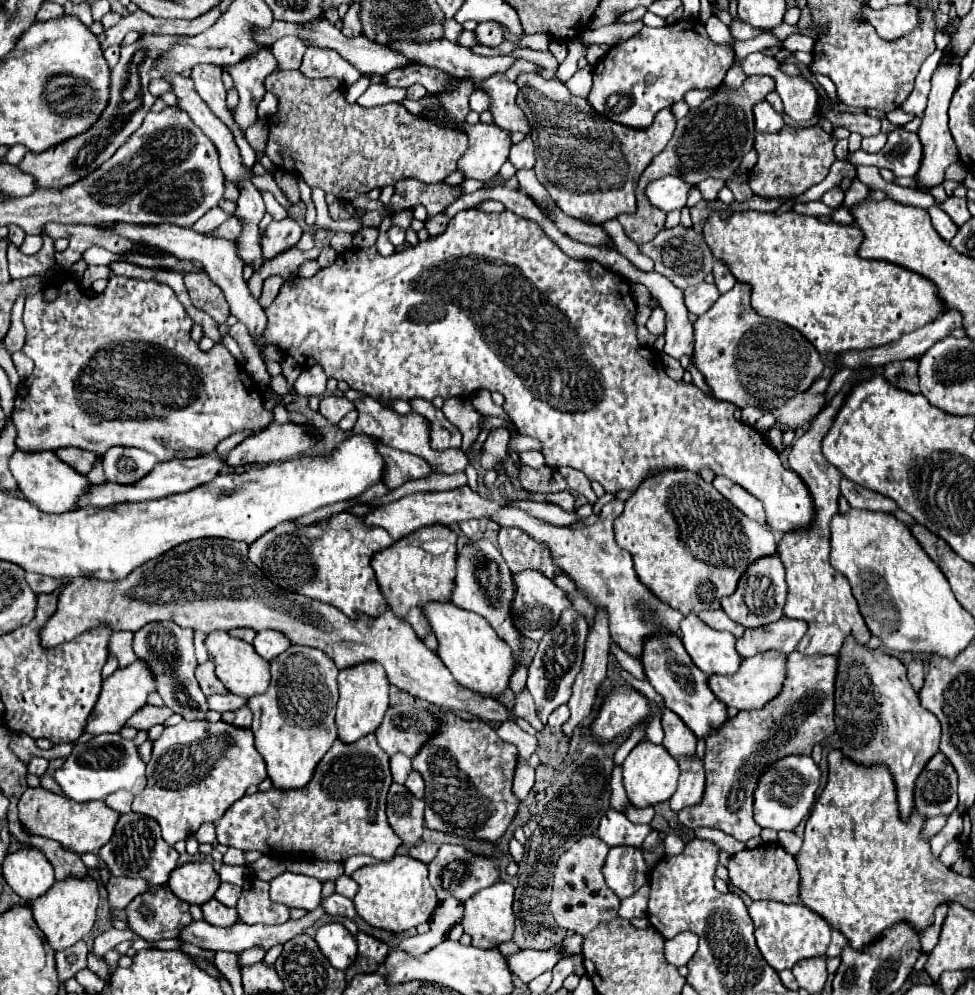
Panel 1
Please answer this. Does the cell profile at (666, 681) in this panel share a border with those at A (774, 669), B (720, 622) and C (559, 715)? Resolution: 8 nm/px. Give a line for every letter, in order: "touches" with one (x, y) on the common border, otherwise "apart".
A: touches (713, 693)
B: apart
C: apart

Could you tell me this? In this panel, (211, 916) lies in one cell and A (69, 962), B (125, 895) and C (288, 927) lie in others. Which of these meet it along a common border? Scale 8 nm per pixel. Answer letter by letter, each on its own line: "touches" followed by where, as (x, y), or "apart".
A: apart
B: apart
C: touches (220, 925)

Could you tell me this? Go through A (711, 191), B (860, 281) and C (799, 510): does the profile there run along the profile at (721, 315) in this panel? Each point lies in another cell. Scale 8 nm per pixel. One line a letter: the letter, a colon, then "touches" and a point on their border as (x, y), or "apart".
A: apart
B: touches (777, 319)
C: touches (723, 400)

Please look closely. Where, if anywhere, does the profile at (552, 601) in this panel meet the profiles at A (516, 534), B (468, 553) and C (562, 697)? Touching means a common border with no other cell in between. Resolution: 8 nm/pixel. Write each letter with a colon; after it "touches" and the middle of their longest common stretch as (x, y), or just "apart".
A: touches (534, 570)
B: touches (511, 607)
C: touches (555, 624)

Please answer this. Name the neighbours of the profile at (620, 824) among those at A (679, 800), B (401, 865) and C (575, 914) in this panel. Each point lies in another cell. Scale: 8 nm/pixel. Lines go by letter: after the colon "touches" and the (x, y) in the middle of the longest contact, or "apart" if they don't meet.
A: apart
B: apart
C: touches (602, 840)

